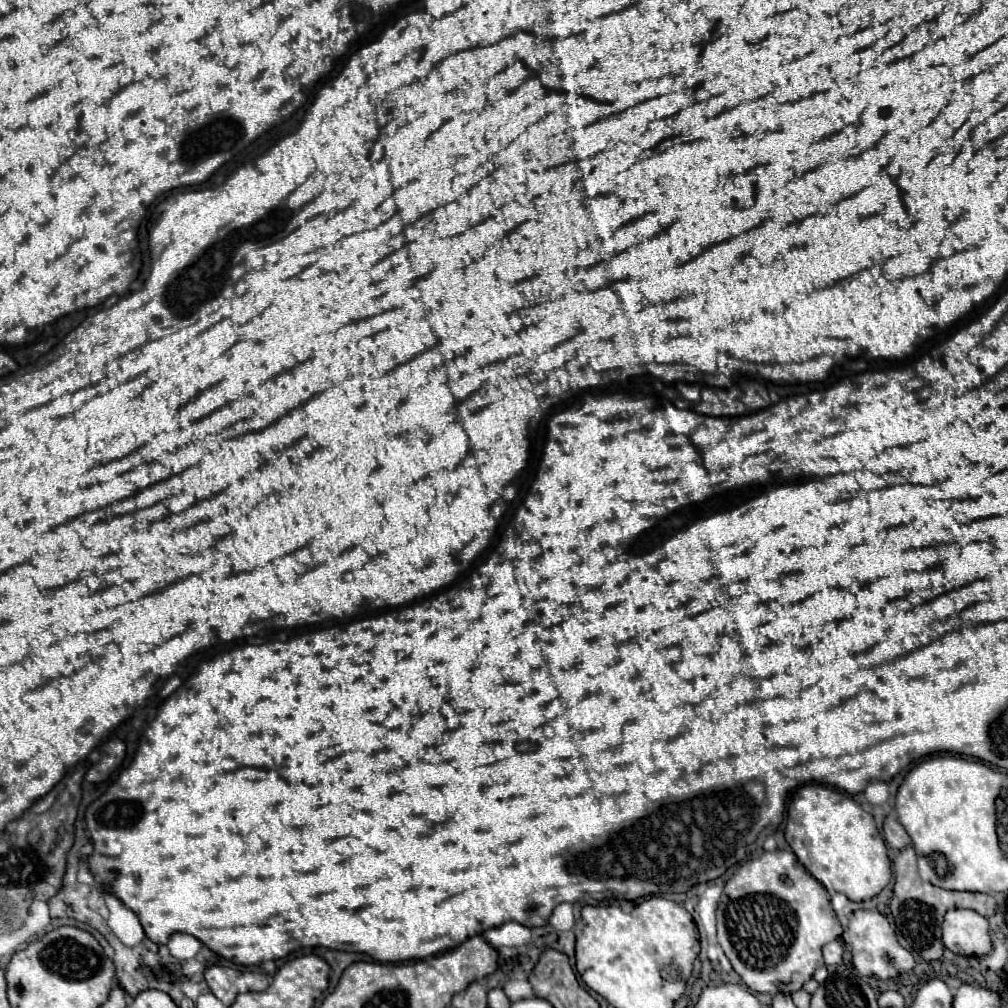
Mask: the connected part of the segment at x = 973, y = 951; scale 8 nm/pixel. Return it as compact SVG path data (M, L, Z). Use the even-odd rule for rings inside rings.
M949 910L941 930L943 944L955 954L985 956L991 952L987 918L973 910Z

